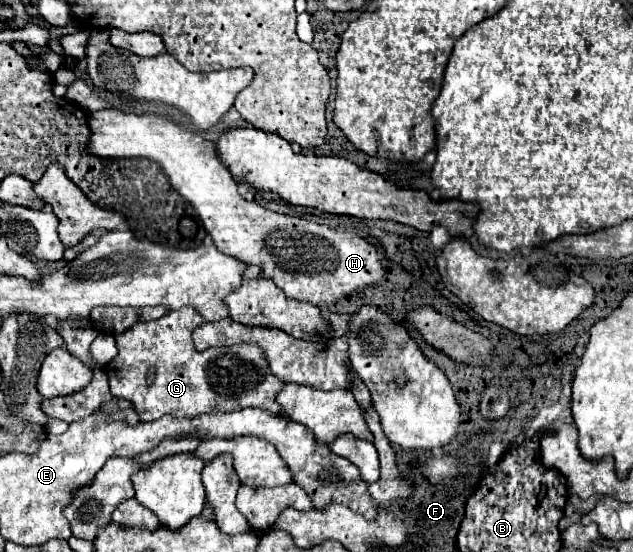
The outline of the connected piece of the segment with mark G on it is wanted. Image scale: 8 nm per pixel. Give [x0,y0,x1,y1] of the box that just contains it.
[104,306,284,420]

